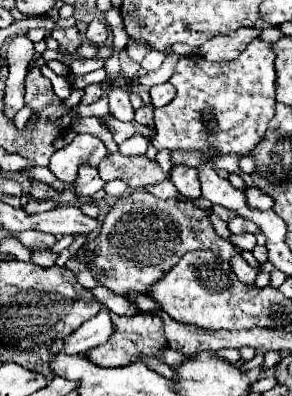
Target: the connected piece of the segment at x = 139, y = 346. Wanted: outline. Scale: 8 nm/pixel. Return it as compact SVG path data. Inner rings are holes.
M111 314L111 320L113 320L113 336L97 346L97 348L91 348L89 352L85 352L85 356L97 364L97 366L127 366L129 362L135 362L137 358L141 356L161 356L159 350L165 348L165 336L163 336L163 324L161 324L161 318L159 316L151 316L151 314L135 314L135 316L117 316L117 314Z

